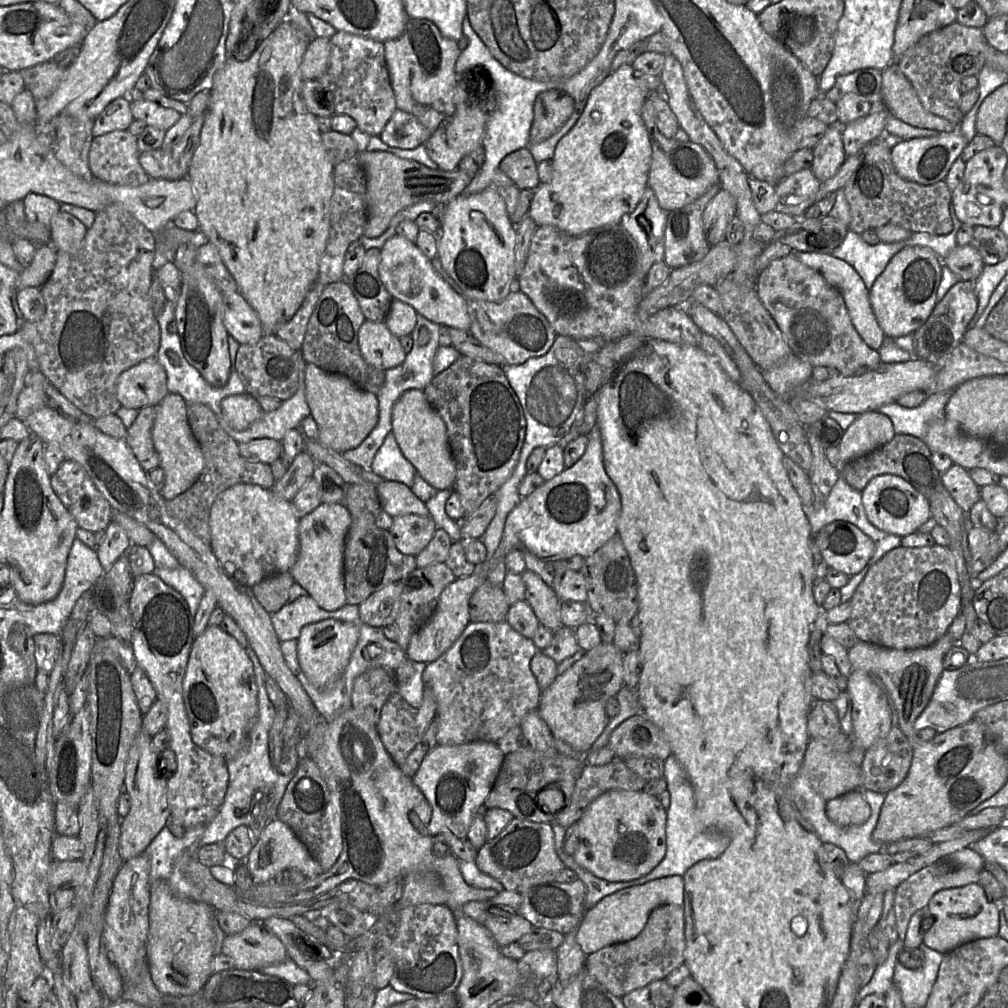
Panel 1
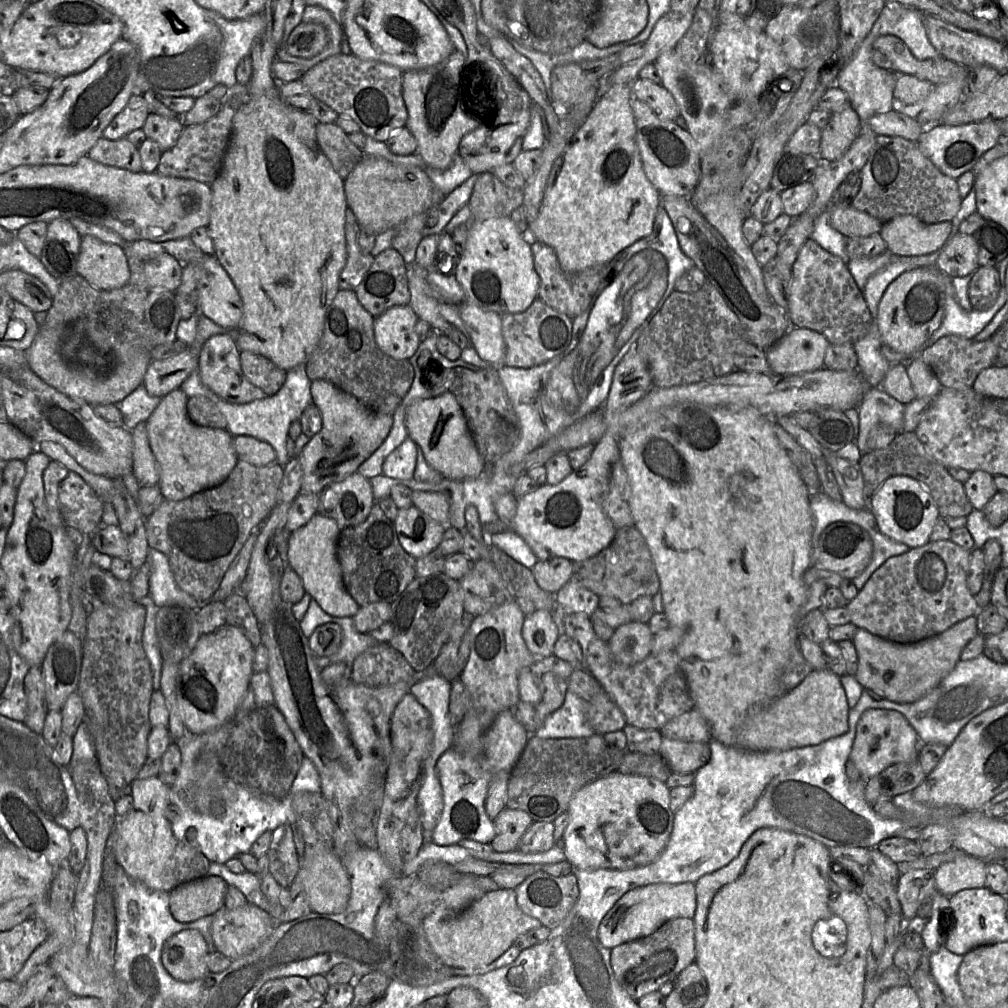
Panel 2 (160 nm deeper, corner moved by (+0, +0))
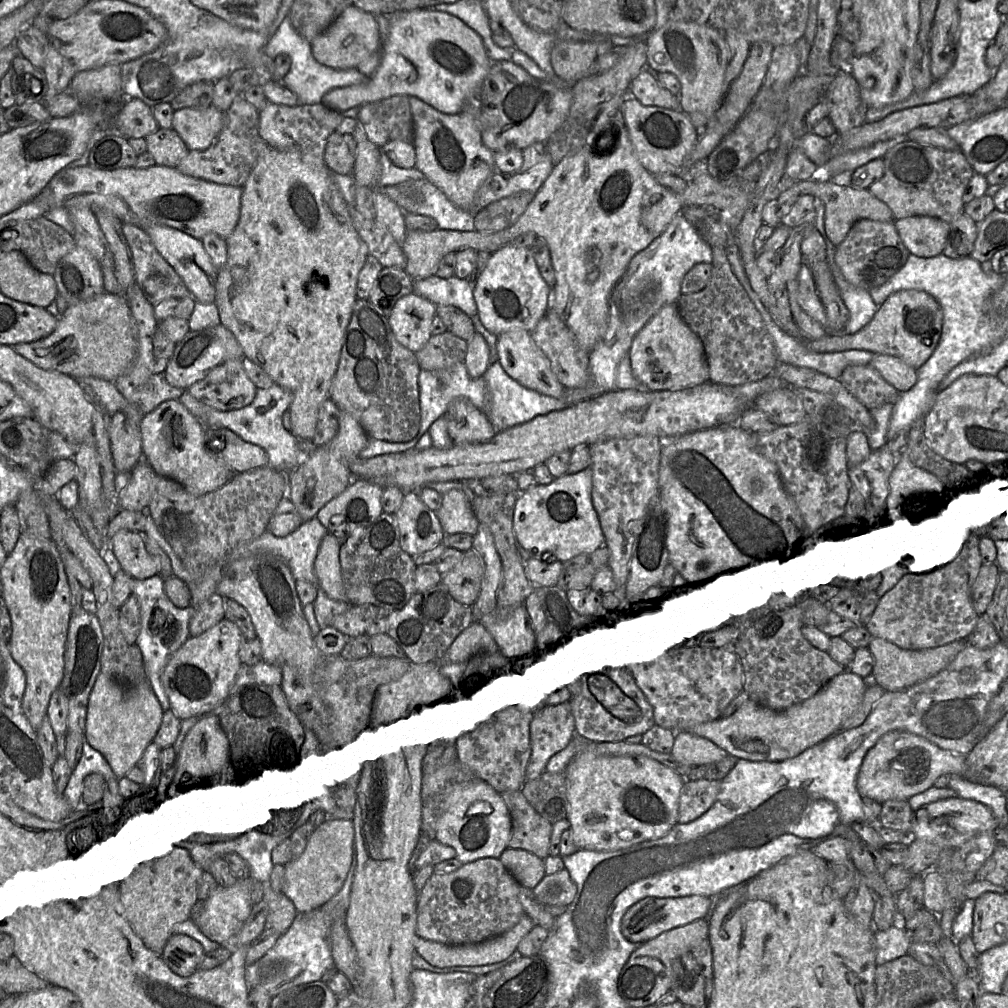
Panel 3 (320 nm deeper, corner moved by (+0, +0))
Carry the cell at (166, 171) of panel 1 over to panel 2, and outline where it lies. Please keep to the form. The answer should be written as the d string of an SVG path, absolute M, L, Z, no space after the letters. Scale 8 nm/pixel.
M223 104L219 113L207 122L185 126L176 145L163 151L156 172L162 176L193 179L211 185L217 178L227 150L233 117L240 104Z

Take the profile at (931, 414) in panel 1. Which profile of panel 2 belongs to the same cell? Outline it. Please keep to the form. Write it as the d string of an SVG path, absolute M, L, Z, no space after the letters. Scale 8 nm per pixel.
M868 388L861 403L858 405L859 431L855 442L861 451L866 450L866 442L872 427L886 424L895 433L904 432L904 412L906 405L897 401L881 388Z

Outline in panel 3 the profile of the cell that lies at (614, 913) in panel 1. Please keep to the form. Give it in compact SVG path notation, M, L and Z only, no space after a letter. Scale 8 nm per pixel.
M690 895L683 897L648 896L632 905L621 921L621 932L634 943L644 943L663 932L680 927L701 918L707 918L712 907L712 897Z

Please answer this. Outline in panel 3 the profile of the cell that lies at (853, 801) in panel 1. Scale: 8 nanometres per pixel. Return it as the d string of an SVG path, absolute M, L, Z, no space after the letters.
M950 797L927 804L915 811L915 825L911 832L913 838L937 844L941 848L958 847L973 837L987 831L995 831L999 822L992 811L983 803Z

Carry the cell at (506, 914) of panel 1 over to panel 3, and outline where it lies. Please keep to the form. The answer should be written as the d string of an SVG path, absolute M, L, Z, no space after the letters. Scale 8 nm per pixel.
M523 915L521 920L512 929L502 935L487 939L476 944L452 945L424 939L415 938L415 951L434 966L481 966L494 964L508 958L518 947L522 938L535 926L534 920Z

